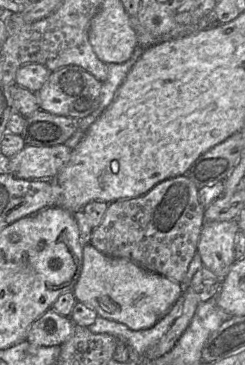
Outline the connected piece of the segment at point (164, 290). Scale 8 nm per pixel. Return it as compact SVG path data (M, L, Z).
M91 244L83 247L82 271L72 293L78 302L92 308L99 317L122 323L134 331L153 327L183 295L182 284L148 271L128 259L107 256Z

